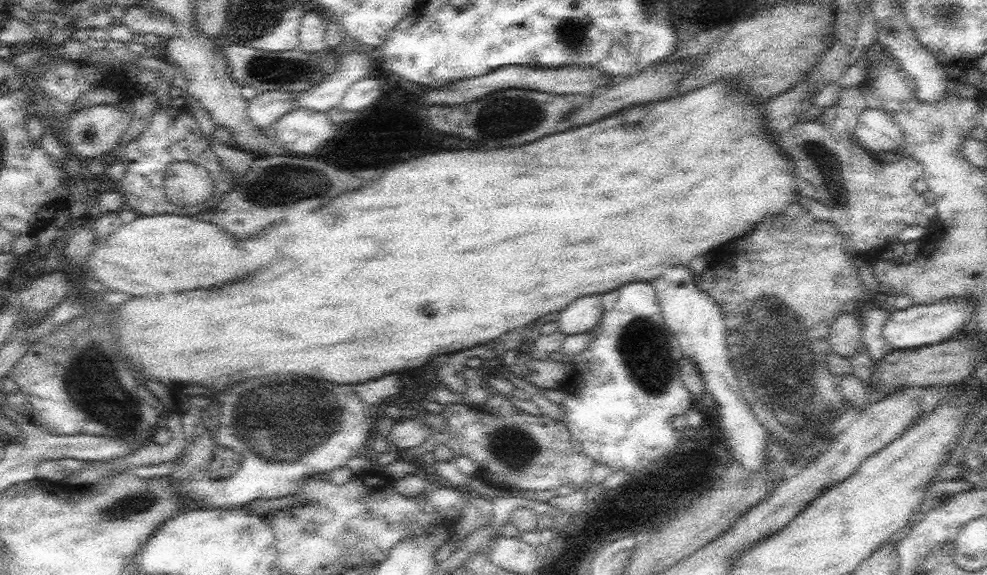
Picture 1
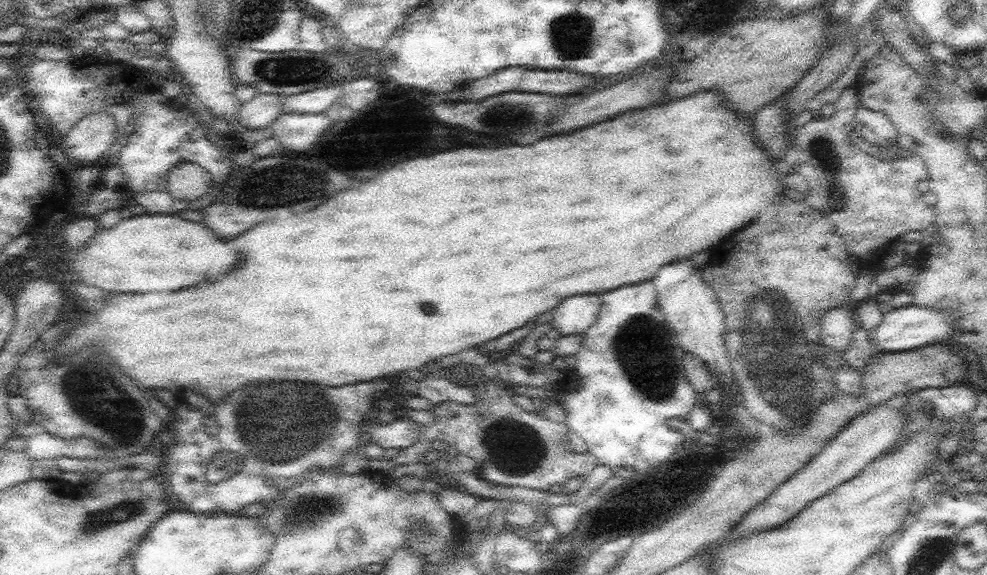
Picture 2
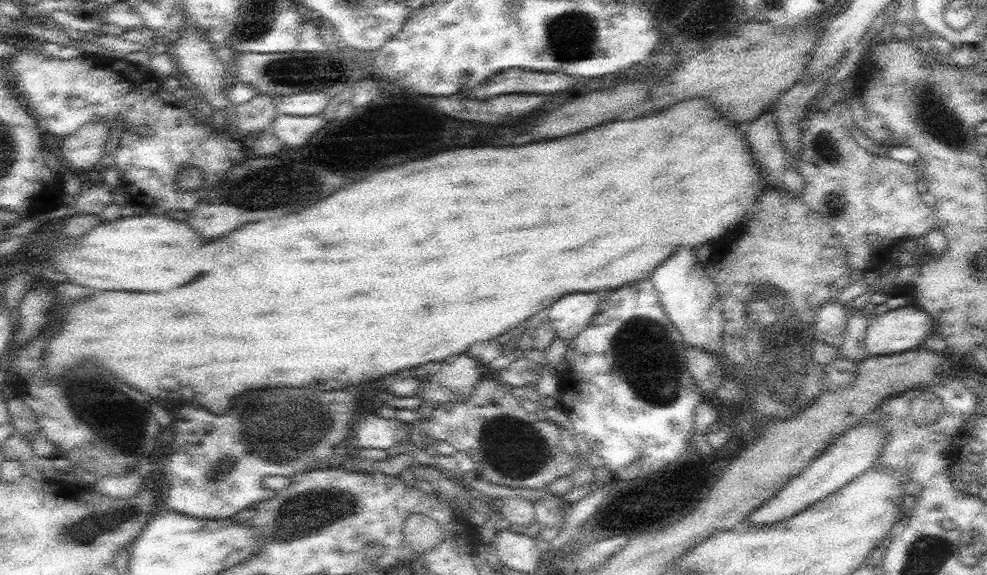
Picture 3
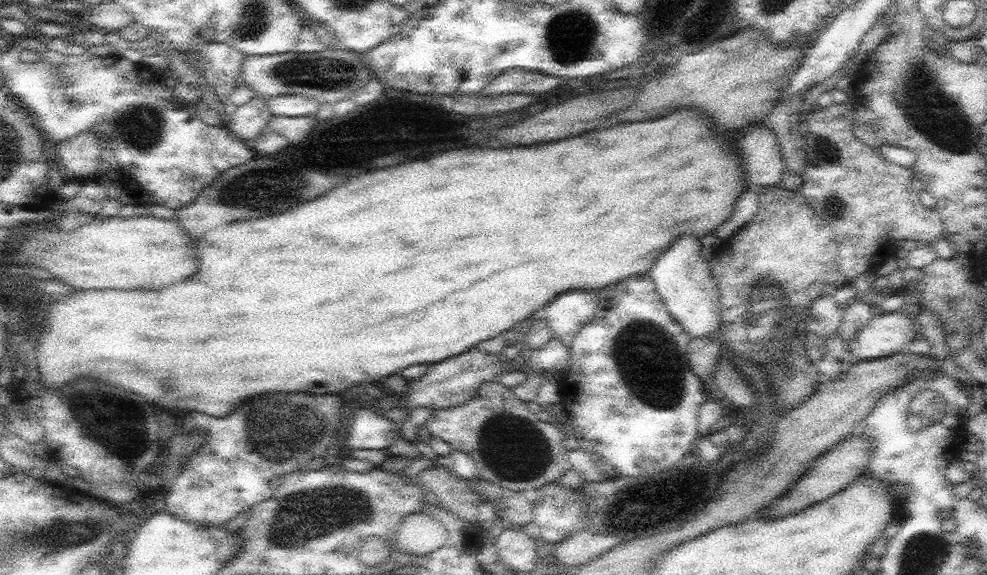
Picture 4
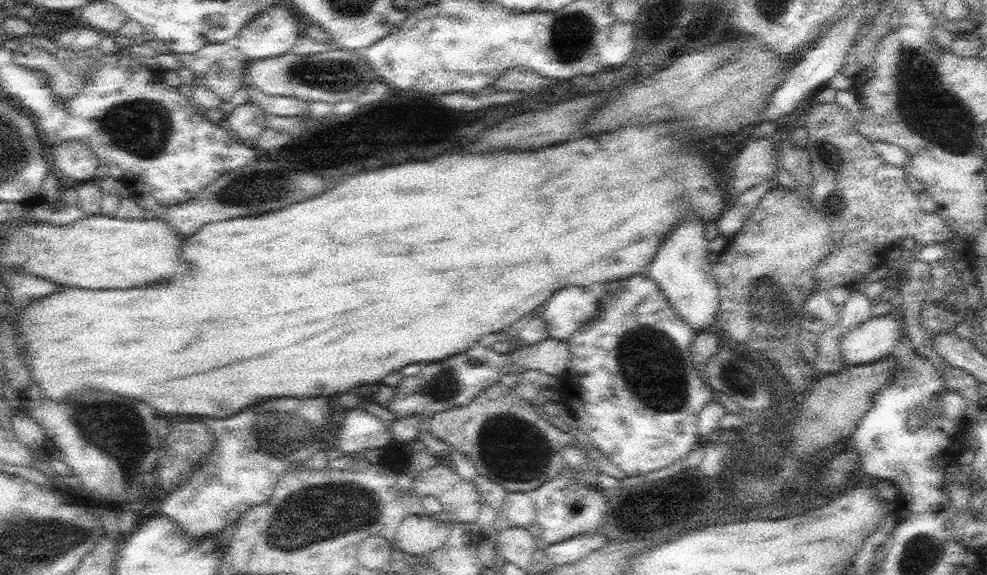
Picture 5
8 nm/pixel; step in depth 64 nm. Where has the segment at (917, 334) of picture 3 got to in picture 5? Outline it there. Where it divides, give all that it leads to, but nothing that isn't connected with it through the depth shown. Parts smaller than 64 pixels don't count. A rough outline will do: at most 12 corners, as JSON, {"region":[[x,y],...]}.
{"region":[[871,318],[841,336],[841,358],[865,366],[887,358],[905,328]]}

